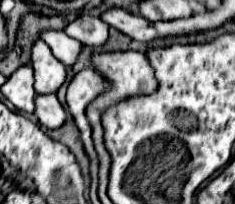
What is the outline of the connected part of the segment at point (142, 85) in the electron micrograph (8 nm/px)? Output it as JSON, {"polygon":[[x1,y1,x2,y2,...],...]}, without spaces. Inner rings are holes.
{"polygon":[[101,51,91,55,93,69,109,83,109,91,93,99,93,107,105,109,113,103,157,89,153,69,143,53,137,51]]}

